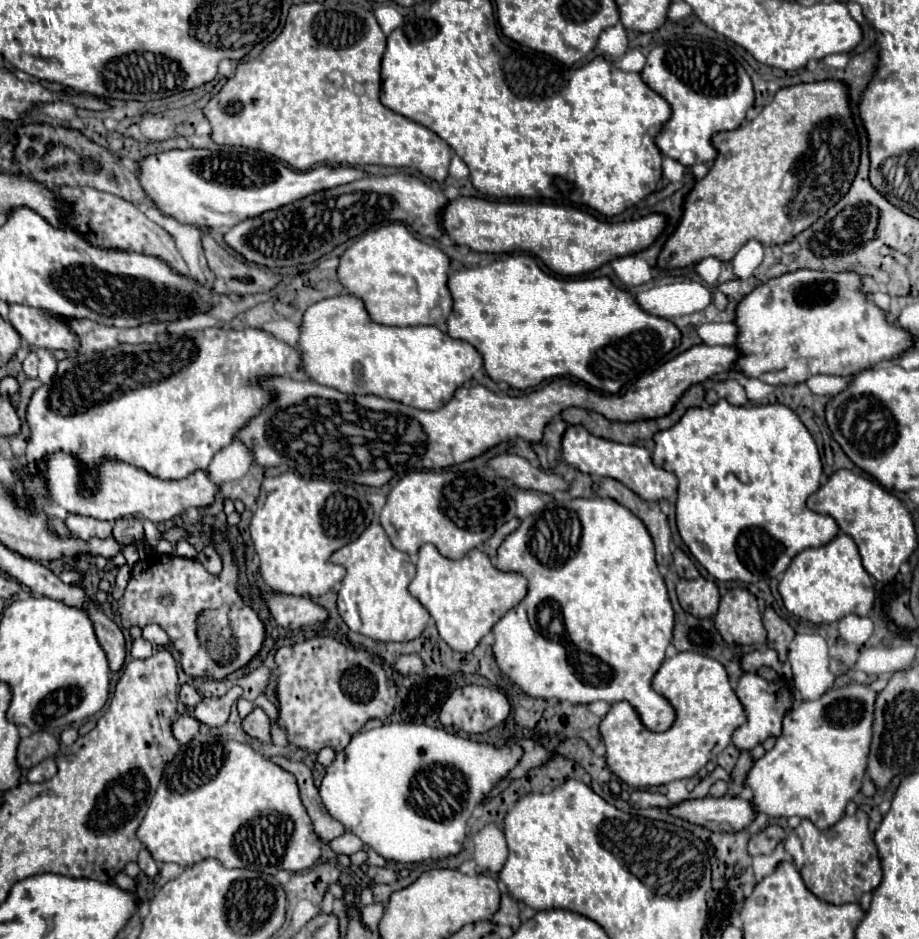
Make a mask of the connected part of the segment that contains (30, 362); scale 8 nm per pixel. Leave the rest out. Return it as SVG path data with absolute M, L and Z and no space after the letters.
M28 352L28 354L24 356L22 368L24 368L24 374L26 374L28 378L36 378L36 368L38 368L38 354L36 354L36 352Z

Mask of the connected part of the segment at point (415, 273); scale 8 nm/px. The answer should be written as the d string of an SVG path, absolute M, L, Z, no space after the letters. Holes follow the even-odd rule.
M392 222L364 232L344 250L338 264L338 282L346 292L364 302L368 316L378 324L444 326L452 312L452 296L446 286L448 266L450 260L442 250L414 238L404 224ZM436 308L442 310L442 324L436 324L432 318Z

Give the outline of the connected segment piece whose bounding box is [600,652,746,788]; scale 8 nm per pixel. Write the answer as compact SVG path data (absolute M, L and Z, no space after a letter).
M678 652L674 658L666 658L654 674L652 688L662 694L676 712L676 720L666 732L646 730L628 702L612 704L600 722L608 768L634 788L660 786L698 774L712 756L730 744L732 732L746 720L724 666L710 656Z

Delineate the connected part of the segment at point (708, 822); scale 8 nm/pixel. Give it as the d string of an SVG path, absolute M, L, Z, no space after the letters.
M730 796L682 800L672 808L666 808L666 812L692 824L704 826L712 832L738 832L746 828L754 818L754 808L748 800Z

